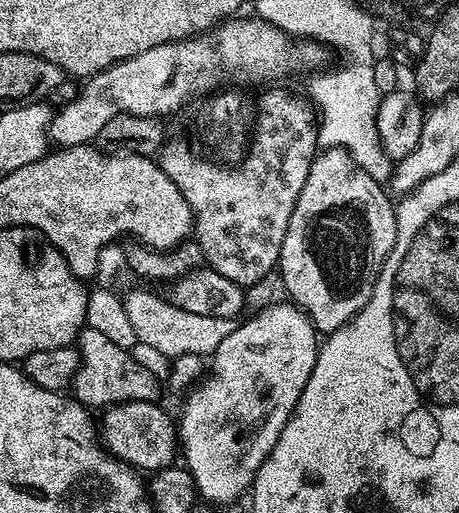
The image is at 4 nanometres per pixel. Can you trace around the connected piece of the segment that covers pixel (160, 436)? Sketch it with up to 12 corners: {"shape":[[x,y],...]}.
{"shape":[[158,402],[102,412],[108,453],[154,473],[177,459],[177,423]]}

